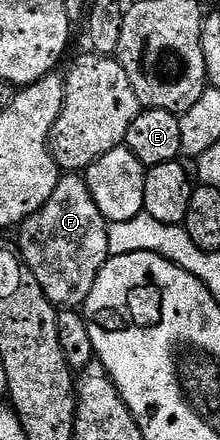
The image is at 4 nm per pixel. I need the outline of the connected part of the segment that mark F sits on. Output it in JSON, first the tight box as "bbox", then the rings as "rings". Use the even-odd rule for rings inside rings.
{"bbox":[16,174,111,310],"rings":[[[78,174],[63,175],[56,190],[52,190],[52,198],[36,214],[22,221],[20,231],[16,244],[22,263],[30,267],[46,297],[66,310],[85,305],[100,270],[111,257],[108,222],[100,214],[85,179]]]}

